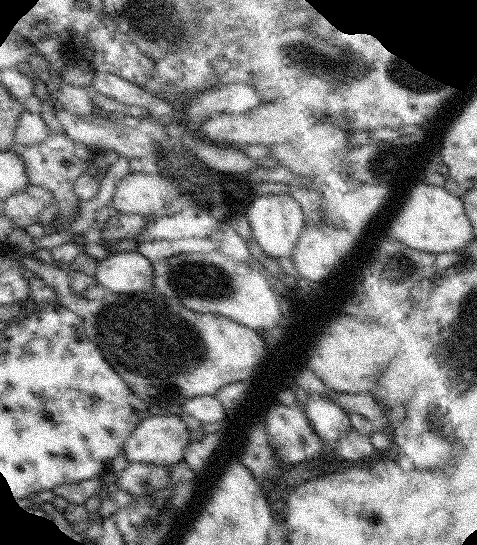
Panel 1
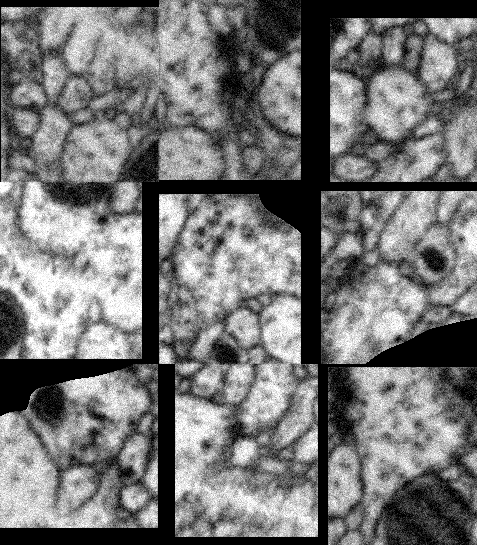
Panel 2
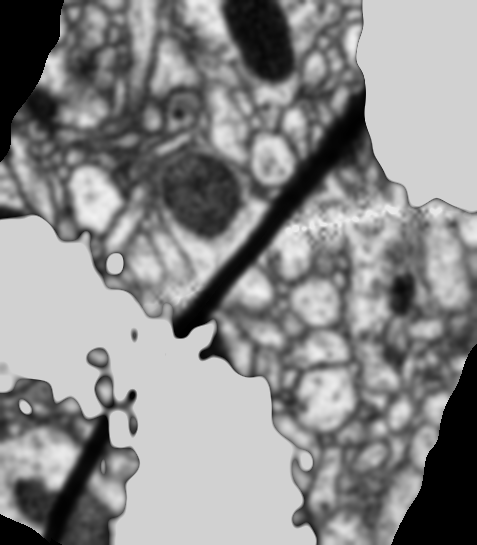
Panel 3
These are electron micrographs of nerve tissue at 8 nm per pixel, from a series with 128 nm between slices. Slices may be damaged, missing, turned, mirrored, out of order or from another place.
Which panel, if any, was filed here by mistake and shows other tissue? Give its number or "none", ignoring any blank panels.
none

